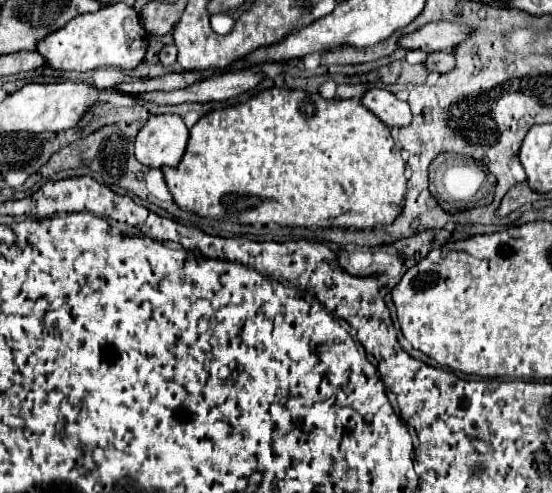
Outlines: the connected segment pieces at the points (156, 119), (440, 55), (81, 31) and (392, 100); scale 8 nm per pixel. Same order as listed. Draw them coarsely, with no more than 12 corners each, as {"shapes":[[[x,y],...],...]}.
{"shapes":[[[152,115],[136,137],[146,167],[176,167],[188,143],[180,115]],[[430,53],[426,67],[448,73],[456,65],[454,53]],[[114,3],[40,41],[60,71],[144,61],[138,11]],[[368,89],[362,105],[390,127],[412,121],[408,103]]]}

